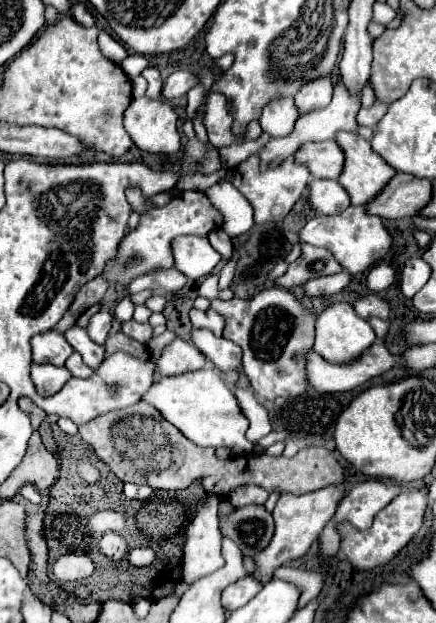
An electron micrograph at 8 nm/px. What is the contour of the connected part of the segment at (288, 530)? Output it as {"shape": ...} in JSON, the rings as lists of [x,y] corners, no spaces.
{"shape":[[[327,486],[303,496],[295,496],[295,494],[283,494],[277,500],[277,506],[273,510],[273,518],[275,518],[275,536],[271,540],[271,544],[255,554],[255,562],[257,562],[257,572],[253,574],[255,578],[259,578],[263,584],[267,580],[271,580],[273,570],[279,568],[281,564],[289,562],[289,560],[297,560],[301,556],[305,556],[311,548],[311,544],[319,538],[323,526],[329,522],[329,518],[335,514],[341,498],[345,496],[345,492],[339,486]]]}

